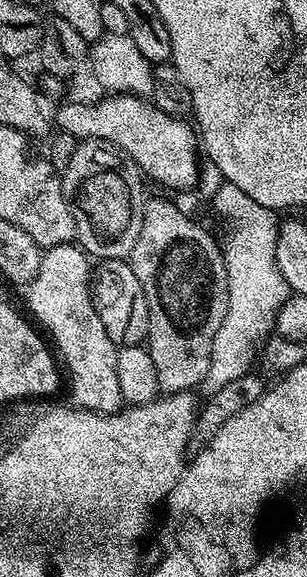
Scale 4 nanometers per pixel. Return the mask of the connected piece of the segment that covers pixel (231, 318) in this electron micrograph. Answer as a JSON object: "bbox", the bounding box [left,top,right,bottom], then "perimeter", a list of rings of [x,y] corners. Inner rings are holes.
{"bbox":[199,181,291,397],"perimeter":[[[222,181],[220,187],[213,196],[213,208],[221,216],[226,216],[229,220],[229,236],[223,244],[223,270],[227,272],[225,287],[227,289],[227,308],[225,318],[217,335],[213,340],[213,354],[210,355],[209,374],[205,374],[199,390],[204,397],[212,396],[221,390],[226,383],[233,382],[241,375],[252,371],[254,362],[262,353],[263,345],[270,339],[278,312],[290,298],[291,291],[288,283],[284,281],[284,276],[280,272],[280,267],[276,262],[276,244],[279,237],[280,221],[274,209],[261,206],[259,202],[254,202],[253,198],[238,189],[233,183]]]}

